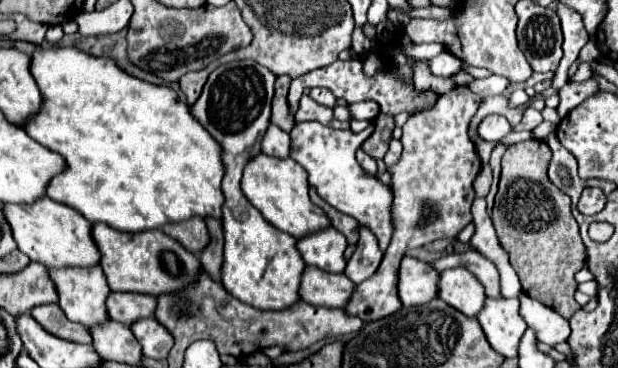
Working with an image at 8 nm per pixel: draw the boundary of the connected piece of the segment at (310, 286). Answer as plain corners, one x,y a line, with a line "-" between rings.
305,267
301,279
301,299
319,307
345,307
351,299
355,283
345,275
331,275
317,267

